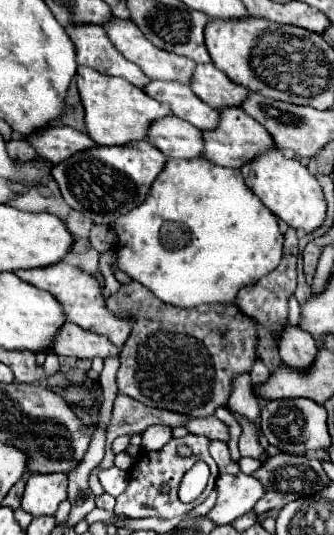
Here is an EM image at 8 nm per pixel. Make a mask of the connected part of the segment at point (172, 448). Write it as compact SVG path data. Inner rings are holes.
M187 435L183 439L171 439L163 449L159 451L141 451L139 457L137 457L137 463L131 467L129 471L129 485L127 489L116 498L115 512L117 514L125 514L127 517L146 518L151 517L157 513L157 517L161 519L175 519L175 517L183 517L187 515L191 509L195 509L197 505L201 505L209 493L213 491L215 487L215 479L219 475L219 469L217 469L217 463L213 461L211 453L209 453L209 439L207 437L201 437L201 435ZM179 445L187 445L191 449L191 455L189 457L183 457L177 453L177 447ZM197 461L205 461L211 469L211 477L209 477L209 483L207 483L207 489L203 491L203 499L199 501L193 501L193 503L181 503L177 499L177 487L179 487L179 481L181 477L185 475L185 471L189 471ZM163 487L169 487L169 493L161 493Z

